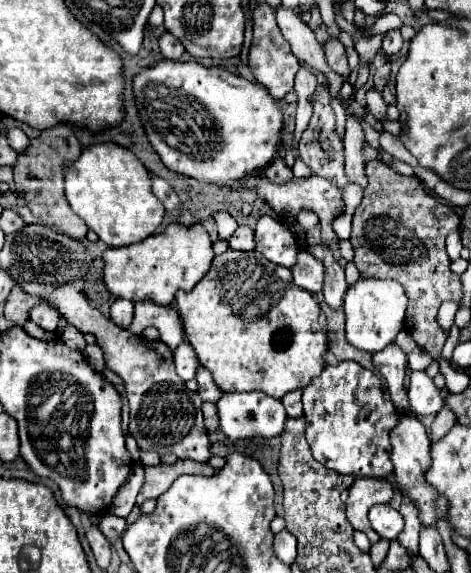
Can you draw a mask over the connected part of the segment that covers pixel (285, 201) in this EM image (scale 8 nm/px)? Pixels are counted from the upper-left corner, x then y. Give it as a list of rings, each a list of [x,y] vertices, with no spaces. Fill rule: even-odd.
[[[256,172],[256,176],[244,176],[244,180],[238,180],[240,186],[248,188],[248,190],[256,190],[258,198],[272,210],[276,212],[278,216],[286,216],[286,218],[296,218],[300,210],[312,210],[318,214],[321,225],[321,237],[322,242],[328,246],[332,246],[332,243],[338,242],[338,237],[332,229],[332,220],[342,212],[344,208],[344,202],[342,202],[342,194],[340,190],[330,184],[328,180],[324,178],[318,178],[318,176],[308,176],[308,178],[292,178],[290,182],[286,184],[276,184],[272,180],[268,180],[264,176],[264,172]]]

